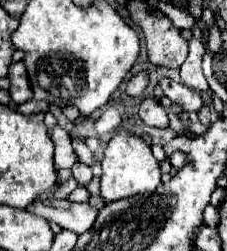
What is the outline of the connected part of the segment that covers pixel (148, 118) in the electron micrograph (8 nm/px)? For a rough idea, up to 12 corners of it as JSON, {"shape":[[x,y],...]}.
{"shape":[[142,100],[138,114],[148,126],[168,128],[158,100]]}

